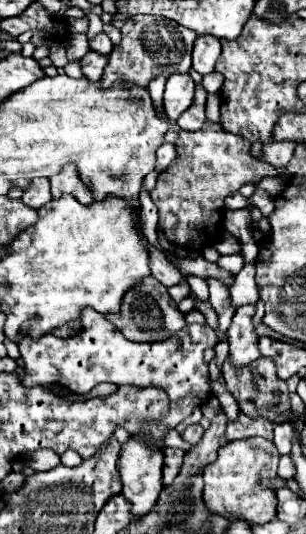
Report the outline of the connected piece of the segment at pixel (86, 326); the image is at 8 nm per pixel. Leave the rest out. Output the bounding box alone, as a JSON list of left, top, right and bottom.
[20,307,218,451]

